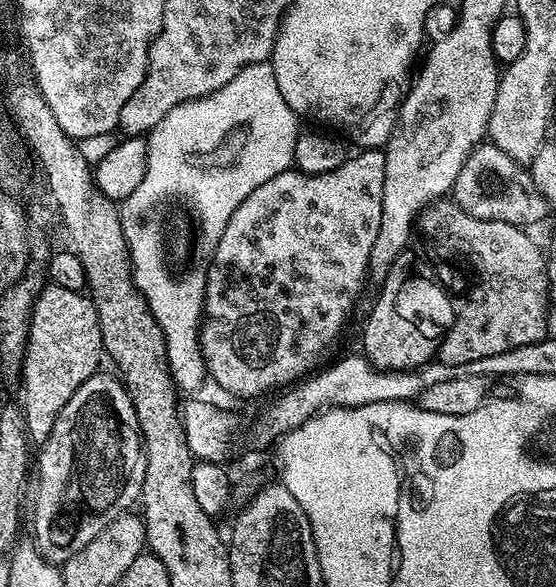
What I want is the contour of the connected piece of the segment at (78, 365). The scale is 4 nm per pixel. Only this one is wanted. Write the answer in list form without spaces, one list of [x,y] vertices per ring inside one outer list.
[[[50,283],[44,284],[35,298],[31,320],[27,323],[27,350],[23,356],[21,374],[21,410],[28,438],[42,439],[51,434],[61,407],[73,399],[81,383],[100,372],[99,360],[104,360],[104,357],[99,313],[90,296],[65,291],[65,287]]]

